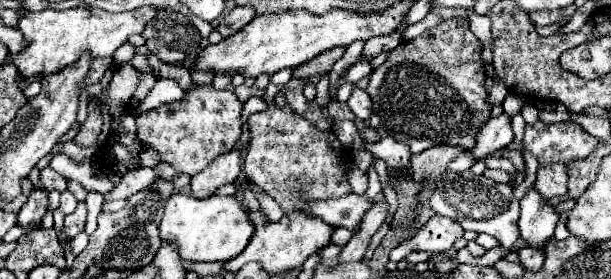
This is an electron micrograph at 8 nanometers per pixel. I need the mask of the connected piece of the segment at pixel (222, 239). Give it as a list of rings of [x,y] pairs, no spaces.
[[[173,193],[165,203],[165,213],[159,223],[161,239],[177,245],[181,259],[187,261],[227,261],[237,257],[249,237],[253,235],[253,223],[247,217],[241,201],[235,197],[195,199],[185,193]]]

